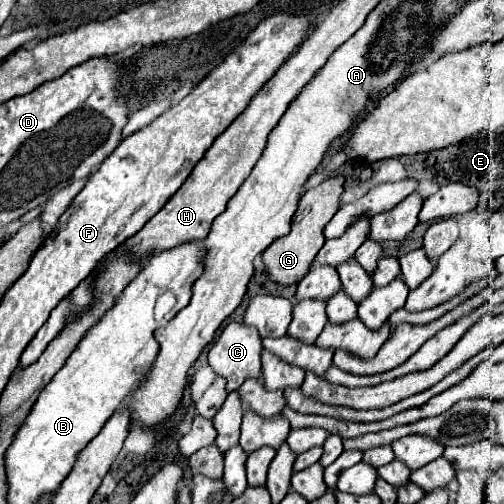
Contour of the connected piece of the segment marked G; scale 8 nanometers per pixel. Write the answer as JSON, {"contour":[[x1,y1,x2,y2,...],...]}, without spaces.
{"contour":[[330,177,326,181,322,181,318,187,310,189,298,203,298,209,292,217,292,231,286,237,280,237,278,241,274,241,264,253,262,253,262,261,266,265,266,273,270,277,270,281,278,283,278,285,294,285,298,283,308,271,310,265,316,257,316,253,322,249,324,245,324,235,322,229,324,225,332,219,332,215,338,211,340,203,340,195,342,195,342,185,344,185,344,177]]}

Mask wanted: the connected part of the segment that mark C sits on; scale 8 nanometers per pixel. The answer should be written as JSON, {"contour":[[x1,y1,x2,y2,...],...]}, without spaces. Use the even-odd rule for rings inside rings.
{"contour":[[232,321,224,327,220,337,212,343,212,347,208,351,208,365,216,371,216,375,220,375,228,381,226,391,236,391,248,377,254,377,254,379,260,377,260,373,262,373,260,353,262,353,262,339,256,333,256,329,252,329,244,323]]}

